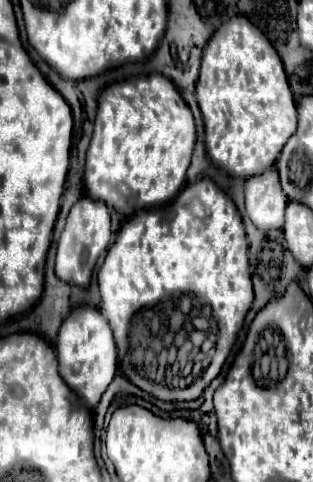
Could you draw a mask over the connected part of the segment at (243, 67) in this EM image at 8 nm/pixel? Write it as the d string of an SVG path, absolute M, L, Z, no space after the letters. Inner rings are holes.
M232 16L228 22L224 22L208 40L204 54L202 54L202 68L200 68L200 76L196 82L196 98L198 98L198 106L202 110L204 116L204 124L206 124L206 152L212 158L212 162L216 162L218 166L226 168L230 176L242 176L248 178L252 174L262 174L264 170L268 170L268 166L272 166L280 154L280 150L284 148L284 142L288 142L288 138L296 132L296 104L294 104L294 96L284 72L284 64L276 52L276 48L270 44L270 40L260 32L260 28L256 28L246 16Z

